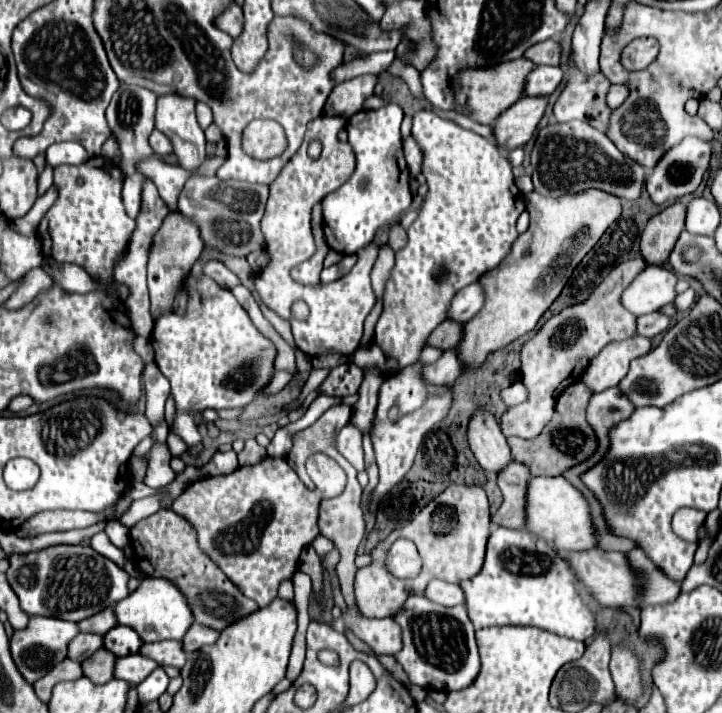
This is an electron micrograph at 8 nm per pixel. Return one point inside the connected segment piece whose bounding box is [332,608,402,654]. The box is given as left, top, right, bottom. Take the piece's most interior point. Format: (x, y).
(383, 636)

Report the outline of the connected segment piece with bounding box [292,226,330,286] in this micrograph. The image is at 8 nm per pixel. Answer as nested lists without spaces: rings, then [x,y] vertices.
[[[316,226],[312,228],[313,236],[316,237],[316,252],[312,258],[304,260],[302,264],[294,266],[292,268],[292,278],[296,282],[302,282],[302,284],[310,284],[310,286],[316,286],[320,284],[320,272],[322,272],[322,262],[328,254],[328,244],[326,244],[326,236],[324,236],[324,230],[322,226]]]

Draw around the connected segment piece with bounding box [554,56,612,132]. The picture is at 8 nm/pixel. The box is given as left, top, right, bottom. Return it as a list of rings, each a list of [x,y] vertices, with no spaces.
[[[570,56],[570,78],[554,104],[556,120],[570,122],[580,118],[588,124],[594,124],[594,128],[600,132],[606,132],[612,112],[606,106],[608,88],[610,82],[602,72],[586,76],[576,68],[574,58]]]

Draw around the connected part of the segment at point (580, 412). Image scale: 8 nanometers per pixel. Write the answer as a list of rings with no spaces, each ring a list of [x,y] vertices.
[[[582,382],[570,384],[570,388],[566,388],[562,396],[558,398],[552,420],[546,424],[546,428],[536,438],[530,438],[530,440],[516,438],[516,436],[508,438],[508,444],[512,448],[512,458],[516,462],[526,464],[532,476],[560,476],[570,466],[580,464],[586,458],[590,458],[596,450],[594,430],[590,428],[584,416],[590,396],[592,396],[590,390]]]

